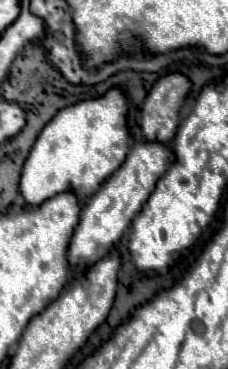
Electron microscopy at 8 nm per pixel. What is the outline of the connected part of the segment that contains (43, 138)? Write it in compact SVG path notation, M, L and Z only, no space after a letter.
M119 89L107 91L99 99L81 101L67 109L61 109L39 133L21 173L19 193L25 205L35 209L53 195L71 191L81 201L99 191L103 181L119 169L127 155L127 99Z

